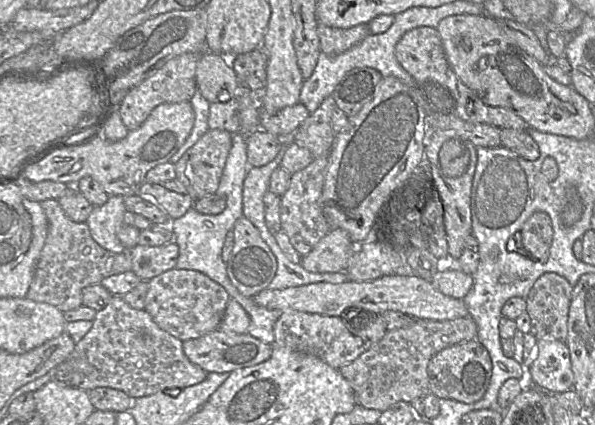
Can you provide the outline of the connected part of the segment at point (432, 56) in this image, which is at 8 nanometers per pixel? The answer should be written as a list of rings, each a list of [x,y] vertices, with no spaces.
[[[418,27],[406,32],[395,47],[395,56],[418,89],[428,129],[445,130],[454,119],[485,123],[499,129],[527,130],[528,124],[512,110],[485,104],[450,67],[437,28]]]

